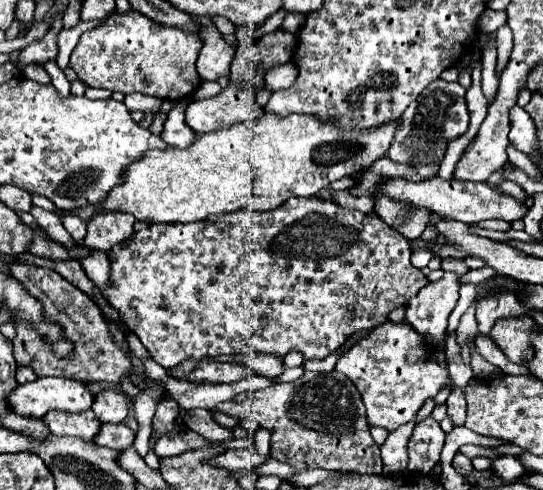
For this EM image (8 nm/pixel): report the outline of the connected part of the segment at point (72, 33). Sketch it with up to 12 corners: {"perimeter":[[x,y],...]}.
{"perimeter":[[81,23],[59,33],[57,65],[67,67],[71,49],[81,33],[97,27],[97,23]]}

